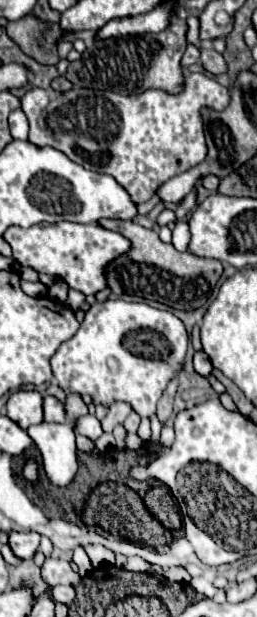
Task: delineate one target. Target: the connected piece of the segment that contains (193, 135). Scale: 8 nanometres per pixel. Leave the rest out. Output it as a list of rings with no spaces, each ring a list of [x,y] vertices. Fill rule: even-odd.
[[[187,73],[185,91],[179,95],[169,95],[159,89],[129,97],[111,91],[95,93],[93,89],[71,89],[65,93],[57,93],[53,89],[31,89],[23,95],[21,109],[29,119],[31,143],[35,143],[37,147],[53,147],[57,151],[63,151],[71,161],[91,171],[111,175],[129,191],[135,203],[145,203],[167,179],[199,165],[207,157],[201,109],[211,107],[215,111],[223,111],[229,103],[231,95],[227,87],[217,83],[213,77],[207,77],[205,73]]]

